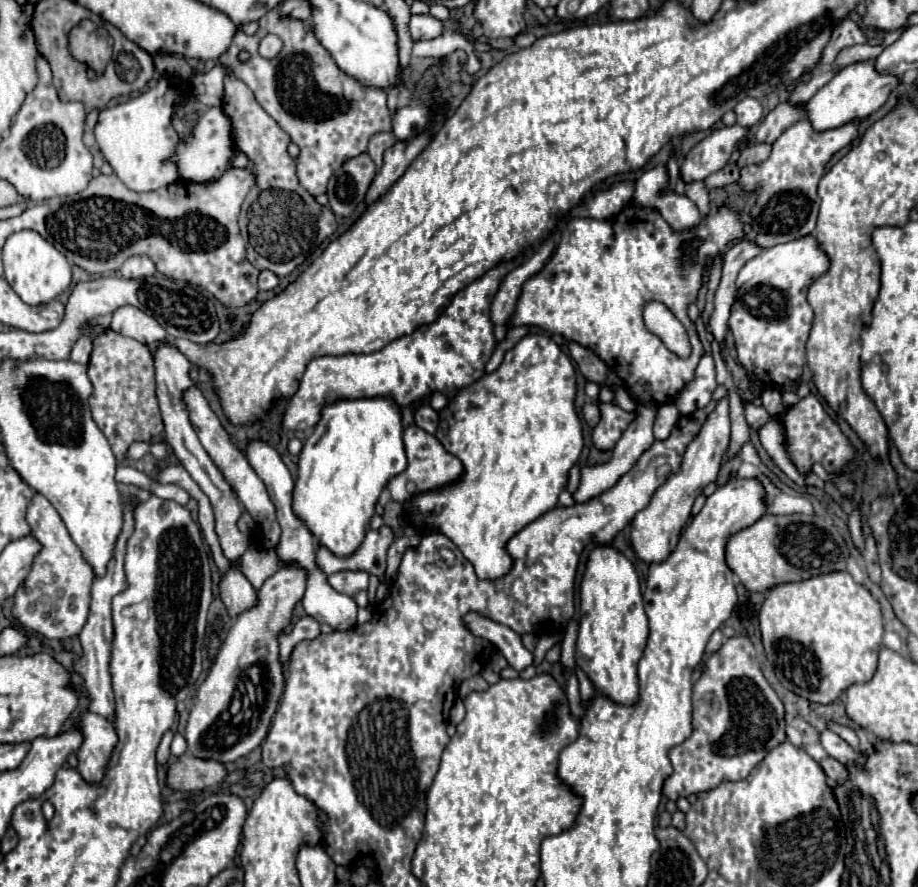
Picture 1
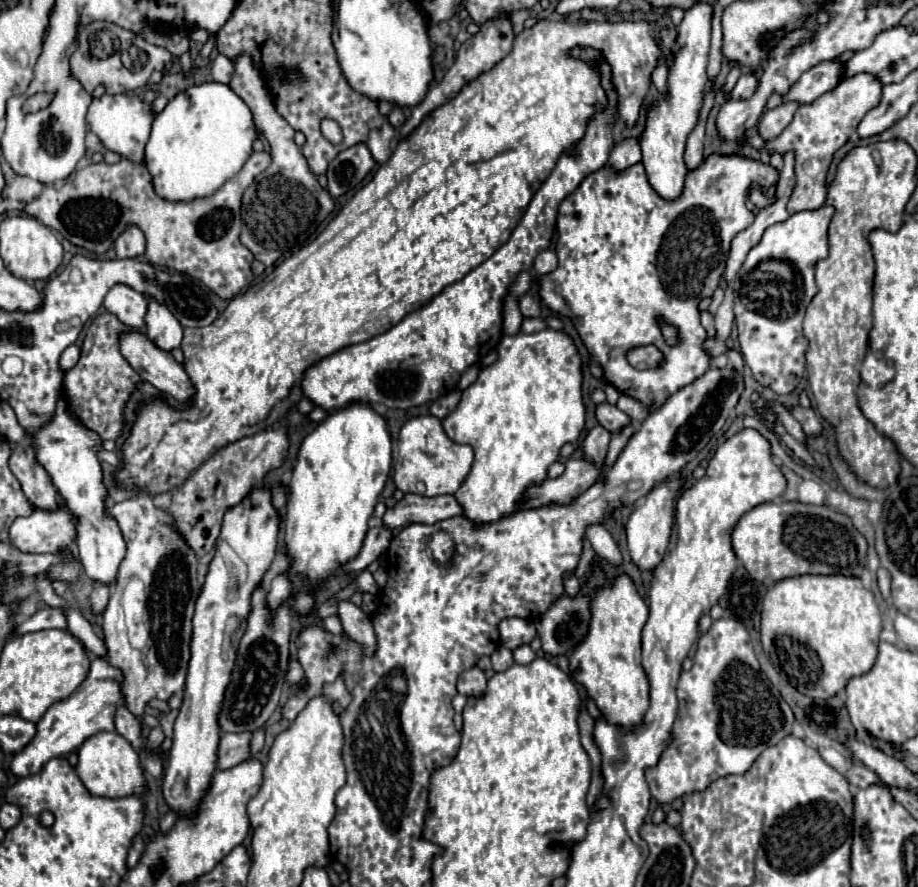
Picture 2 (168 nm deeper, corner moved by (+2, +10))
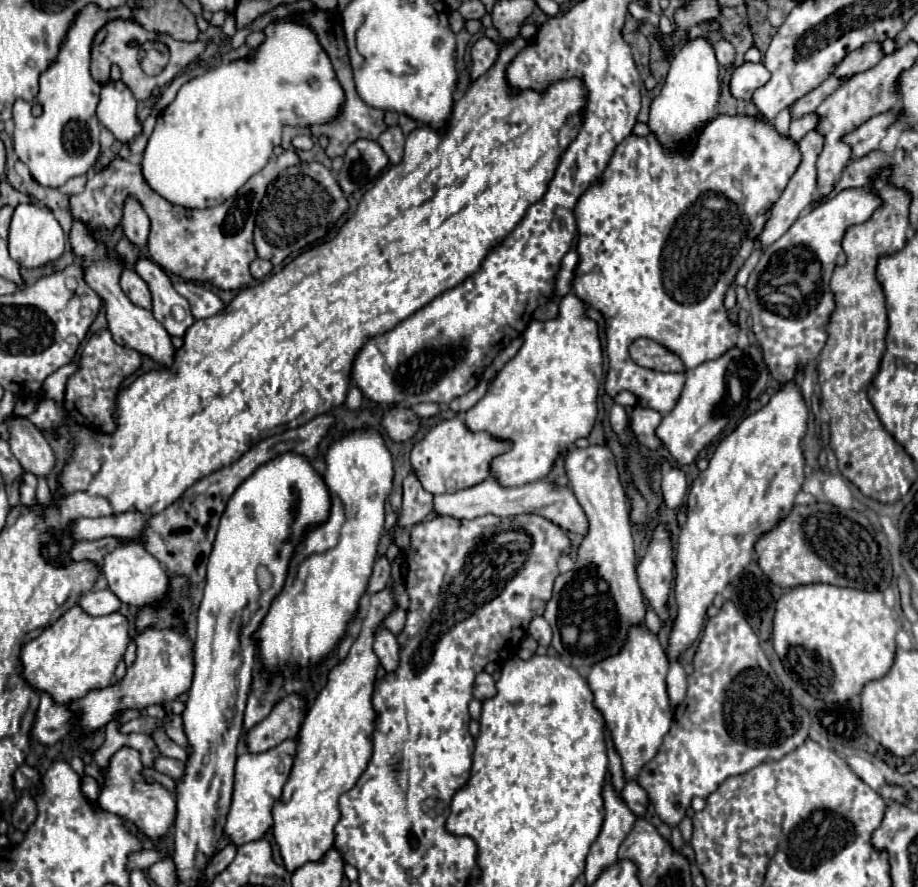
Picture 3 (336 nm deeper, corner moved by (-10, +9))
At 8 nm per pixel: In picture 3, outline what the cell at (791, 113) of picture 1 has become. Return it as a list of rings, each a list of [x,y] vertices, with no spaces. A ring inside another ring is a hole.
[[[867,42],[859,50],[853,50],[835,70],[841,78],[851,78],[853,74],[859,74],[871,66],[875,66],[883,58],[883,50],[879,42]]]

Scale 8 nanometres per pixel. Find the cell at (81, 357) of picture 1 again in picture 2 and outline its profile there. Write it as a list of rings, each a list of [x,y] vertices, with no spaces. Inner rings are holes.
[[[69,345],[69,347],[63,351],[63,355],[61,355],[61,361],[59,361],[61,369],[63,369],[63,371],[71,369],[71,367],[79,361],[79,353],[81,353],[81,349],[79,349],[77,345]]]

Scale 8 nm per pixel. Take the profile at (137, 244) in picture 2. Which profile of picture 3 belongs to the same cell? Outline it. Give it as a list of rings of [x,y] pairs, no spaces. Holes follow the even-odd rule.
[[[127,198],[125,206],[123,206],[123,218],[121,218],[121,226],[125,236],[139,248],[143,248],[147,244],[147,234],[149,234],[149,218],[145,214],[145,210],[141,208],[141,204],[137,202],[137,198]]]

